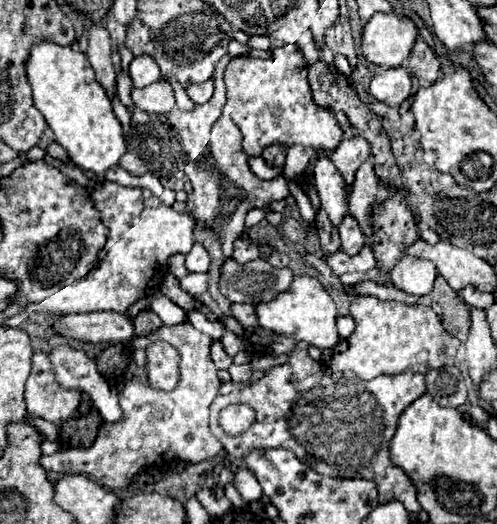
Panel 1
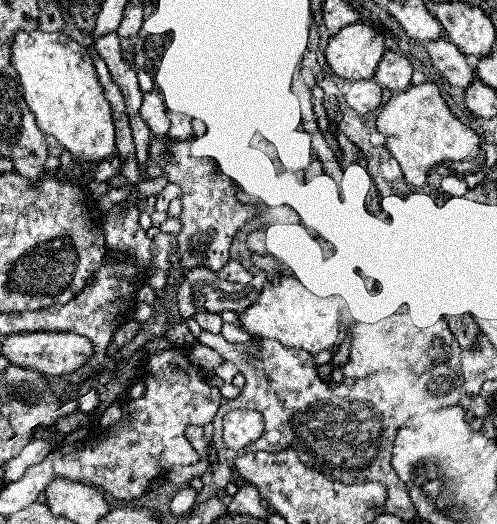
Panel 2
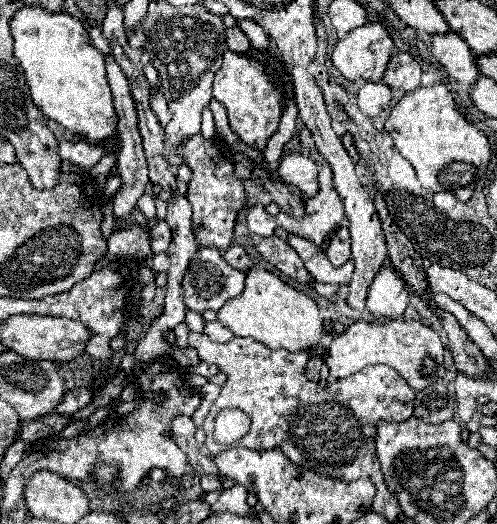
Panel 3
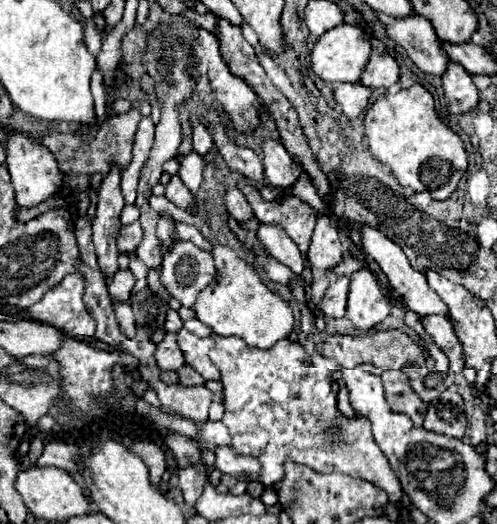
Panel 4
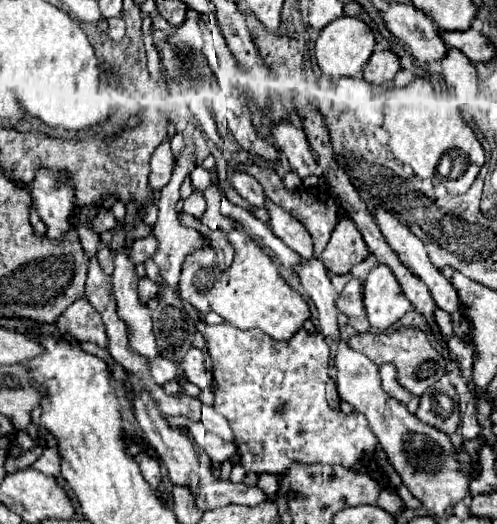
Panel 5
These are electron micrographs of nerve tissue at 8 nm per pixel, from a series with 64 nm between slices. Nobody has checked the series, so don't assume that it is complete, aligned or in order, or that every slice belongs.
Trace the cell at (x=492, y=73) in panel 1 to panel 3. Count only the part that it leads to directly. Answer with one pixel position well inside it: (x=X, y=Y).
(x=450, y=50)

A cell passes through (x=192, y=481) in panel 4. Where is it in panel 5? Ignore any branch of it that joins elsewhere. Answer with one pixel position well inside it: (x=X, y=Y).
(x=184, y=504)

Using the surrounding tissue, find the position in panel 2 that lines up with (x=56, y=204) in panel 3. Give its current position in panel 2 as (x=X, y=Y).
(x=50, y=218)

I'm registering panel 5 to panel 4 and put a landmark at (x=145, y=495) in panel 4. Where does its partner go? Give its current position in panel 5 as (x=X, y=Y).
(x=138, y=504)

